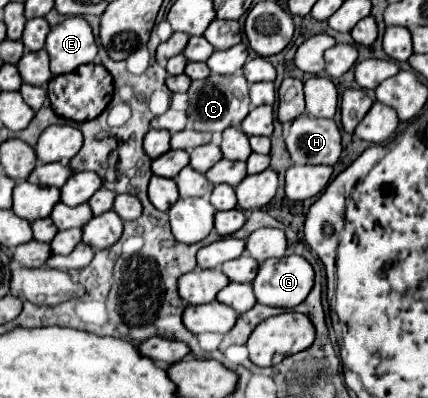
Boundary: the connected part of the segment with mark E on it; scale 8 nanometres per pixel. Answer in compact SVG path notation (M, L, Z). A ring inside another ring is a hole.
M68 17L52 27L46 39L46 51L50 53L52 75L64 75L92 63L98 55L98 45L84 17Z

